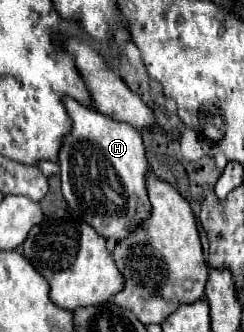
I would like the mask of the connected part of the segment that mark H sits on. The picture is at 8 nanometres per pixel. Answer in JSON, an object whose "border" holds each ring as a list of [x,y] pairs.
{"border":[[[63,97],[63,105],[71,119],[71,131],[61,141],[59,167],[61,189],[69,207],[87,221],[105,239],[123,239],[135,223],[141,223],[151,205],[145,189],[149,169],[145,147],[139,131],[127,123],[115,123],[109,115],[99,113],[71,97]]]}

